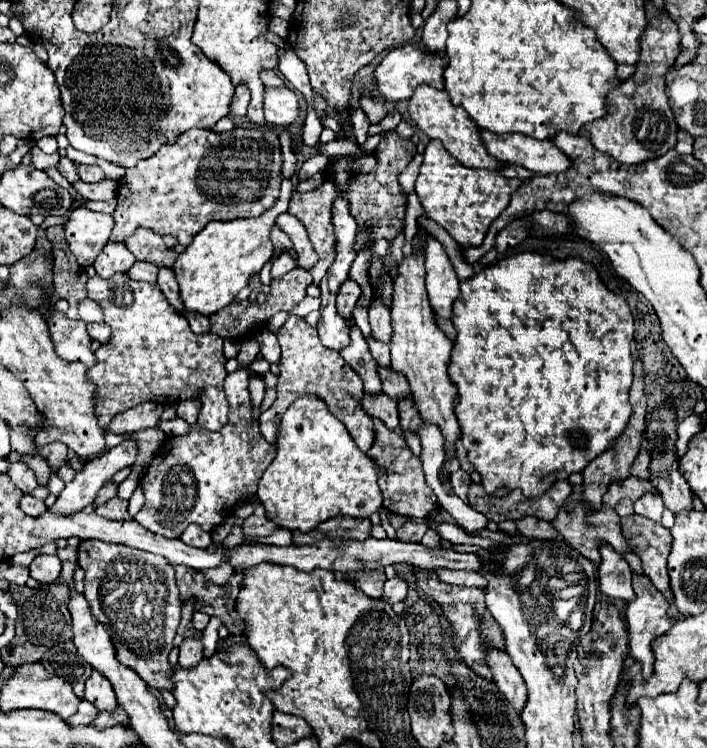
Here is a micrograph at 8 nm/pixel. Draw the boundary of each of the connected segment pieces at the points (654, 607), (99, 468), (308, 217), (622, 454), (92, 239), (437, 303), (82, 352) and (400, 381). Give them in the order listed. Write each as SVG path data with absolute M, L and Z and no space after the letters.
M633 573L633 591L637 595L635 601L629 601L625 605L625 621L627 621L627 631L629 631L629 653L631 653L631 659L641 665L643 677L649 679L653 673L653 661L655 661L653 651L651 651L653 639L657 639L665 631L669 631L669 627L673 627L673 623L685 619L687 615L681 613L677 617L669 617L669 601L665 599L665 595L661 595L661 591L657 591L653 587L649 577L643 573Z
M125 439L117 447L111 447L105 451L101 457L83 463L83 469L75 473L75 479L65 485L61 495L57 497L55 505L49 509L59 515L73 515L81 511L83 507L91 505L99 489L111 481L111 477L125 469L131 467L137 459L139 447L135 439Z
M325 173L325 181L321 187L309 193L293 193L289 201L289 213L295 215L307 229L309 241L317 251L319 259L309 269L313 275L313 283L319 285L329 265L335 259L335 233L331 227L331 203L337 197L335 185Z
M635 357L633 363L633 387L631 387L631 405L633 405L633 413L629 417L629 423L623 431L623 435L617 437L617 441L613 443L613 447L609 447L607 451L603 451L599 457L595 457L585 469L583 469L583 499L587 503L587 509L601 509L601 497L605 495L609 483L613 479L627 479L629 477L629 469L631 463L635 461L635 455L639 451L641 439L643 439L643 429L645 429L645 415L647 415L647 403L645 403L645 393L643 393L643 363L639 357Z
M73 209L67 223L63 225L65 241L79 265L93 265L101 247L109 241L113 231L113 217L91 209Z
M427 235L425 241L425 269L425 285L431 307L437 315L449 319L453 301L459 295L459 279L445 253L445 247L433 235Z
M51 307L47 323L59 357L67 361L79 361L85 367L95 365L95 355L91 351L91 337L87 335L85 323L81 319L79 321L69 319L67 315Z
M379 369L381 381L383 381L383 393L391 399L407 399L411 395L409 383L403 375L399 375L393 369Z

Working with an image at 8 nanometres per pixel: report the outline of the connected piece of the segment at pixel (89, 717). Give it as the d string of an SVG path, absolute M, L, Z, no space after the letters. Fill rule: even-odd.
M83 699L81 703L79 703L79 711L69 719L69 723L73 723L73 725L81 725L81 723L93 723L95 719L97 719L97 709L93 707L93 703L89 703L87 699Z

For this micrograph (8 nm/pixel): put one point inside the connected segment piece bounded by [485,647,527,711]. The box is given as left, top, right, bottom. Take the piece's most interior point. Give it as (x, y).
(506, 677)

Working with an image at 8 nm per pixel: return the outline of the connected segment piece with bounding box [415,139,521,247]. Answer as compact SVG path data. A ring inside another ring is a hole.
M433 139L423 153L415 193L431 221L441 225L461 247L477 247L483 243L489 225L509 205L509 199L519 185L519 179L505 179L497 171L461 165L445 151L441 141Z

